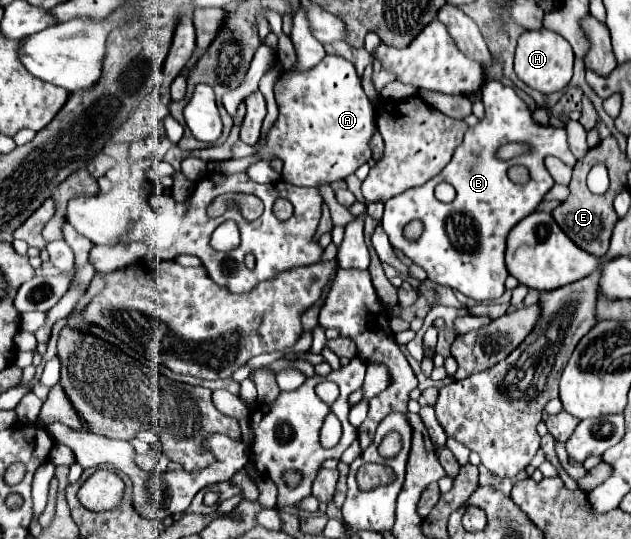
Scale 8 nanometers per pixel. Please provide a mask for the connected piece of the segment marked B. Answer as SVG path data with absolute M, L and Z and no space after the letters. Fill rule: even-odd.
M487 81L485 117L475 127L467 129L465 139L455 149L449 165L425 185L413 187L385 203L381 223L393 249L403 251L415 265L423 267L427 279L435 285L451 287L475 301L501 297L509 275L505 267L505 239L523 217L537 209L545 193L555 185L543 163L547 155L559 157L567 165L577 163L569 149L565 129L537 125L531 119L525 101L519 99L511 87L505 87L499 81ZM511 141L529 143L531 153L509 161L499 159L499 147ZM511 165L525 165L531 171L531 181L527 185L515 185L507 177ZM441 181L447 181L457 189L457 197L451 203L441 203L433 195L435 185ZM413 219L421 219L425 225L419 241L407 241L403 237L403 227Z

